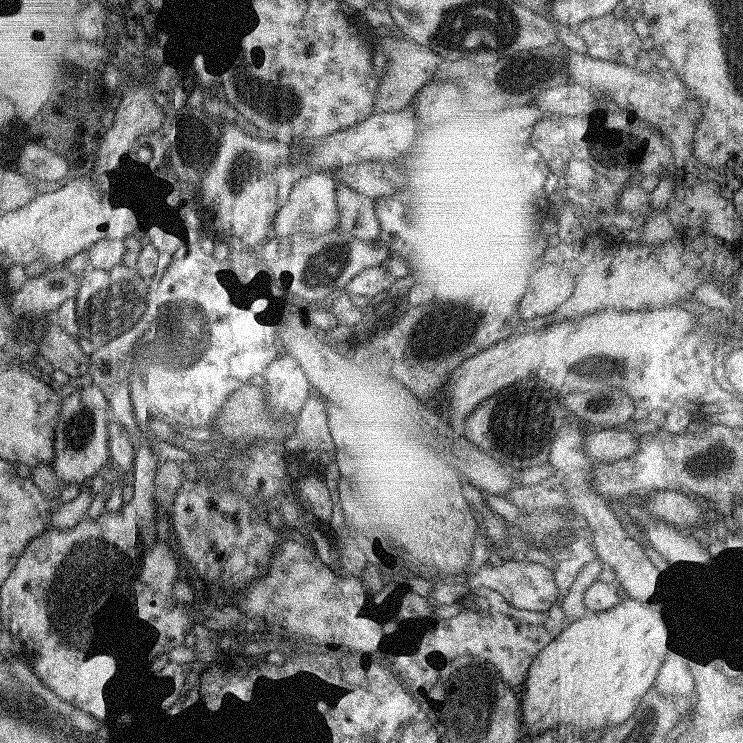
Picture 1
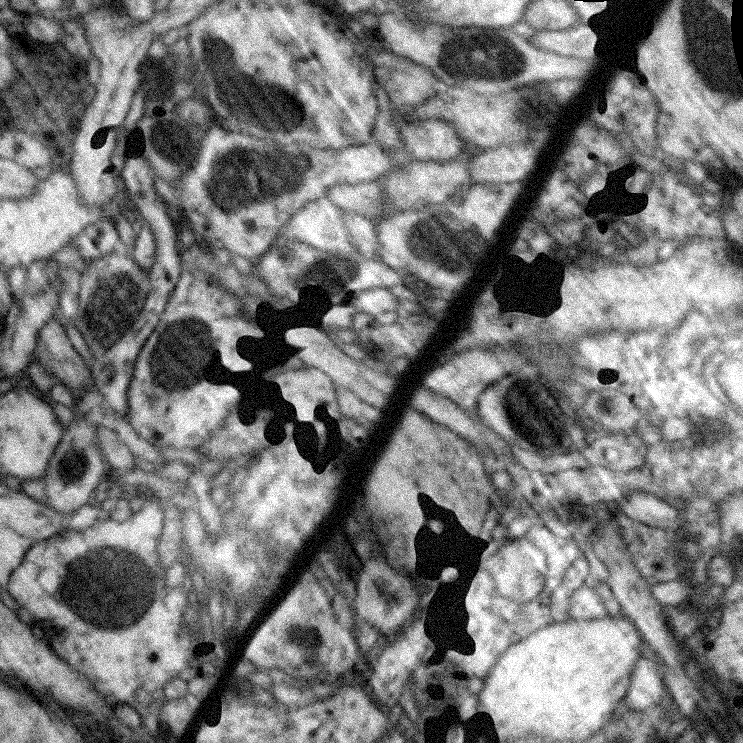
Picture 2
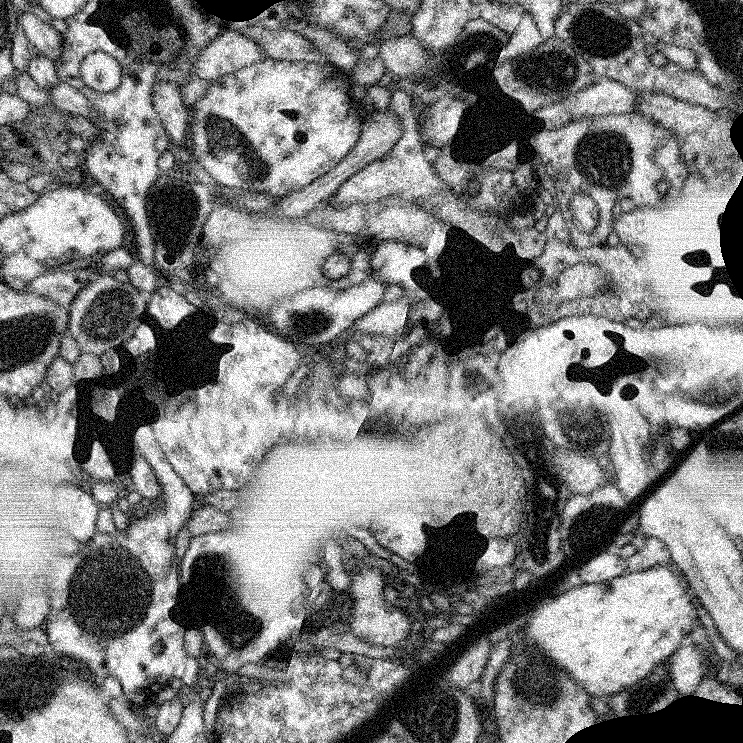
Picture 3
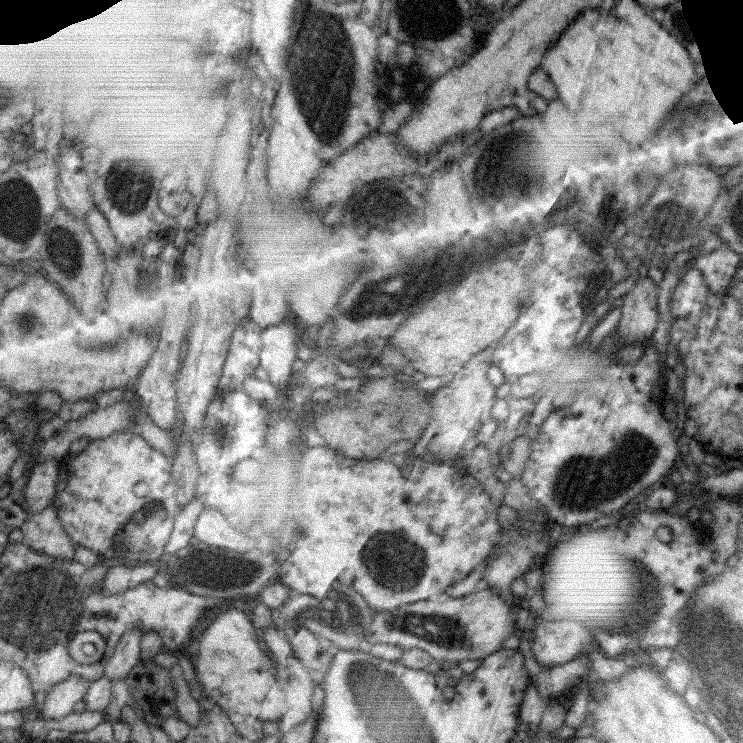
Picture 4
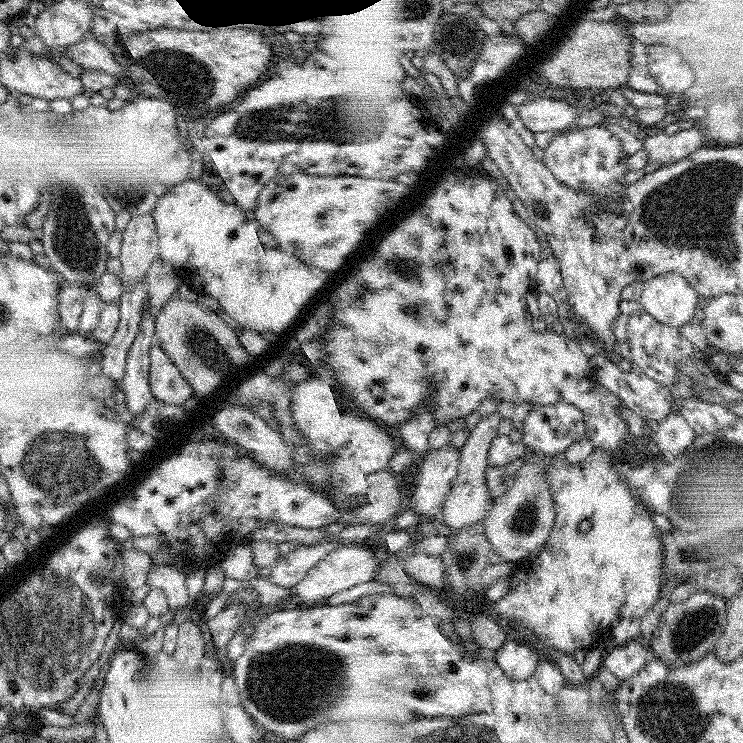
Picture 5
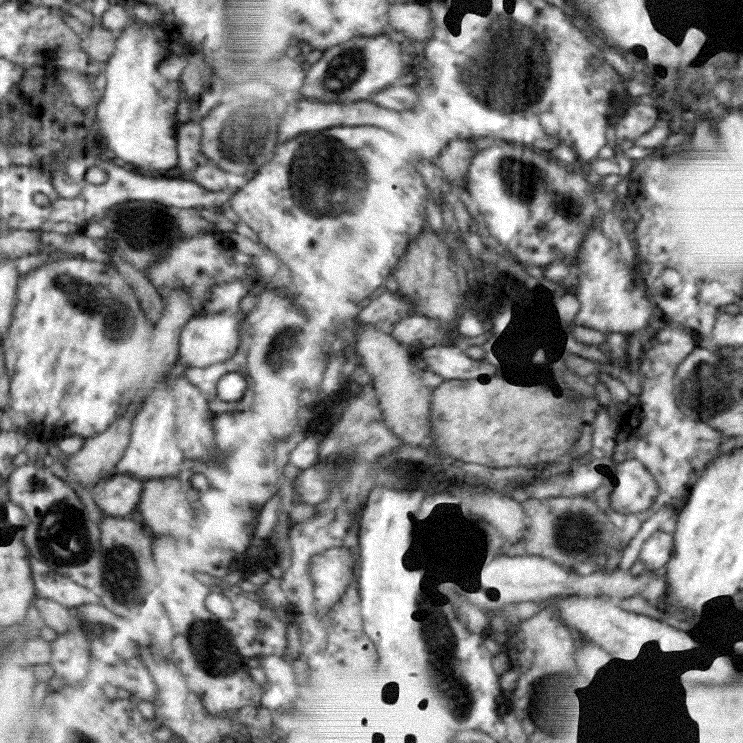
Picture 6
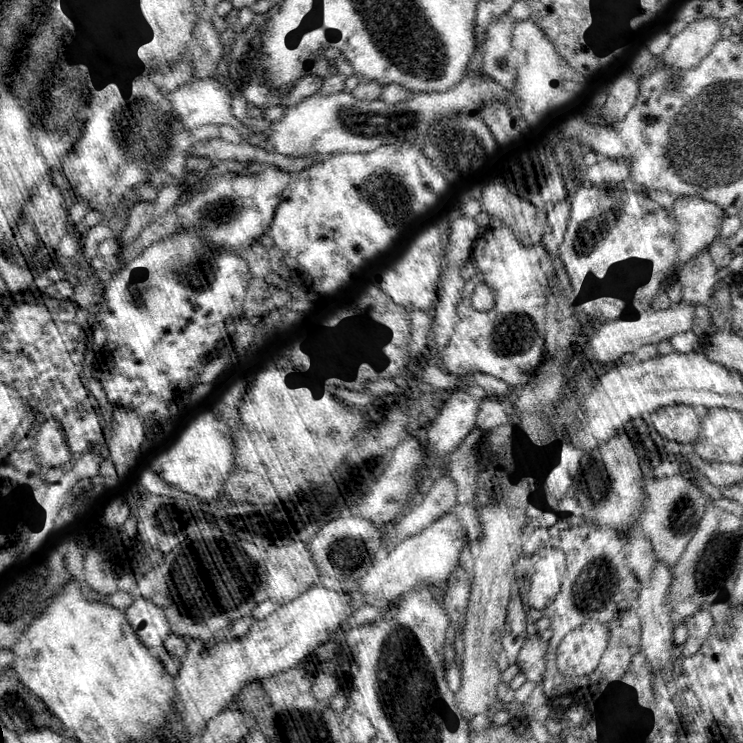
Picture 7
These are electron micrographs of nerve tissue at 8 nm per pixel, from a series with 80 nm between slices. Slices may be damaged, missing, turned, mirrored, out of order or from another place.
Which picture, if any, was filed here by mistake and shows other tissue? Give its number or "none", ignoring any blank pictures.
5

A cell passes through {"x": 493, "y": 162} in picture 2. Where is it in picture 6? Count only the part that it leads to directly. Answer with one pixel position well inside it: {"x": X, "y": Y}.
{"x": 171, "y": 553}

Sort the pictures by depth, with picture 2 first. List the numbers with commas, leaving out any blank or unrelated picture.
2, 1, 6, 3, 4, 7

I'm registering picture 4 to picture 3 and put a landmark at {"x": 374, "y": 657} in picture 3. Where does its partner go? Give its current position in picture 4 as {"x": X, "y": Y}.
{"x": 672, "y": 316}

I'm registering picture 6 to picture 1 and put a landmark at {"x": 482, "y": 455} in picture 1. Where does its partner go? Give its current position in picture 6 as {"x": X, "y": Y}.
{"x": 471, "y": 497}

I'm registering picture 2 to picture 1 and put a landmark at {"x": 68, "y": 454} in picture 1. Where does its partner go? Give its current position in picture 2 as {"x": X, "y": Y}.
{"x": 69, "y": 478}

